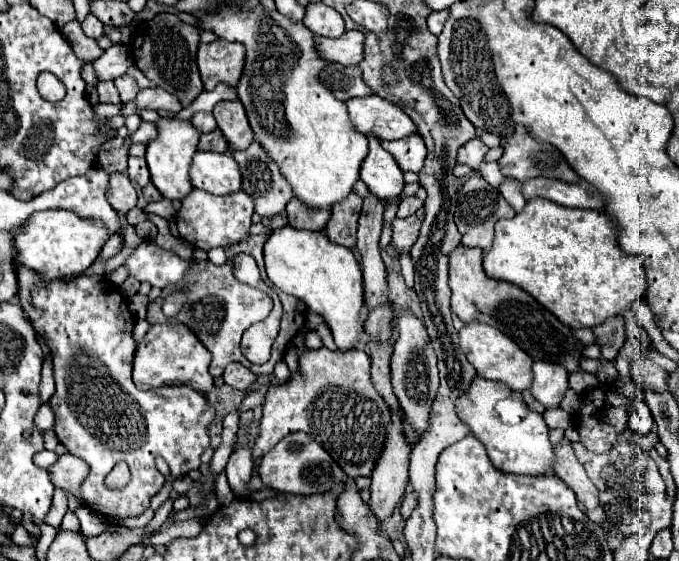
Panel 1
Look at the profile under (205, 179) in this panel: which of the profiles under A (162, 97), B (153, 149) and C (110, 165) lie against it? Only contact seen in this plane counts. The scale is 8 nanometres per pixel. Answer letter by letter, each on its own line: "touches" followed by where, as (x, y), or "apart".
A: apart
B: touches (189, 170)
C: apart

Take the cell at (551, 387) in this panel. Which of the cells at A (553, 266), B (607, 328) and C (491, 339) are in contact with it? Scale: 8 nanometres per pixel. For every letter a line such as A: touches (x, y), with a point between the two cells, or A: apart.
A: apart
B: apart
C: touches (532, 375)

